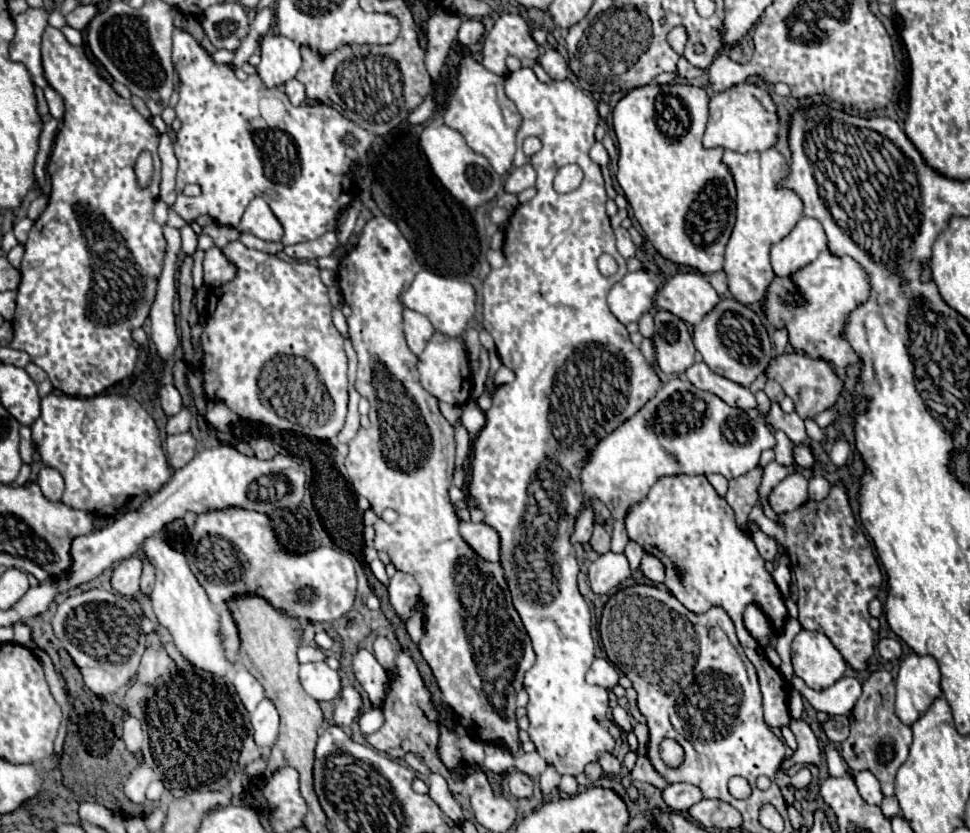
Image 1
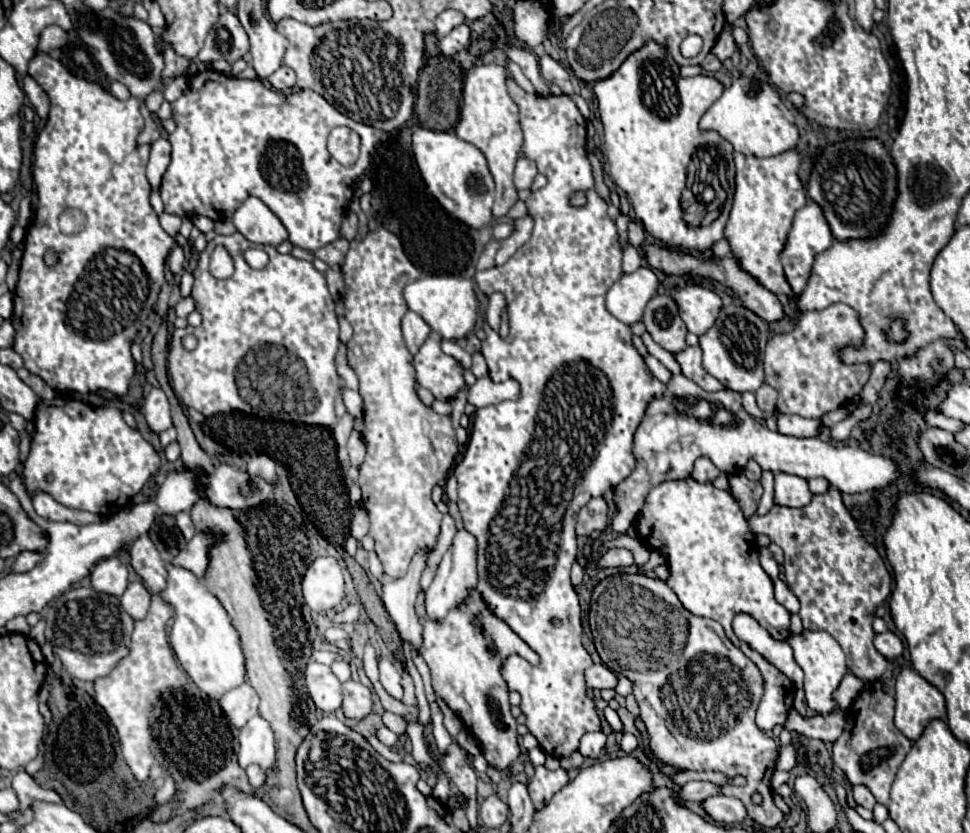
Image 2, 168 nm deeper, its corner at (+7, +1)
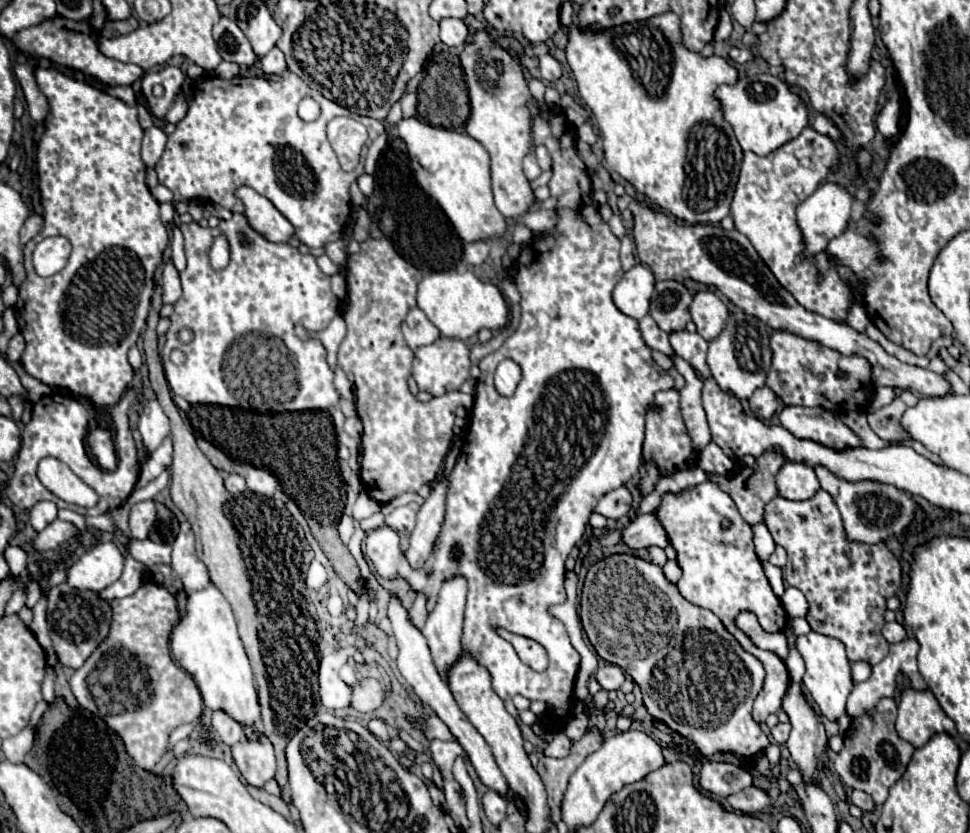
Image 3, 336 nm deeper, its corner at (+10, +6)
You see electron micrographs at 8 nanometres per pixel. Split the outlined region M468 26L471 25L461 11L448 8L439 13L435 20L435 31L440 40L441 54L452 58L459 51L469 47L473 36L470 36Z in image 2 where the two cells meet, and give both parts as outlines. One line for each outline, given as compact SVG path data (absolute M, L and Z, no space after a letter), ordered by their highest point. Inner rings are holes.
M450 8L445 9L445 11L439 13L435 20L435 31L437 31L438 40L442 40L452 29L465 23L468 23L468 20L462 15L461 11Z
M470 23L458 25L455 29L452 29L448 35L445 35L439 42L439 49L441 54L445 57L452 58L459 51L467 49L471 44L473 36L470 36Z

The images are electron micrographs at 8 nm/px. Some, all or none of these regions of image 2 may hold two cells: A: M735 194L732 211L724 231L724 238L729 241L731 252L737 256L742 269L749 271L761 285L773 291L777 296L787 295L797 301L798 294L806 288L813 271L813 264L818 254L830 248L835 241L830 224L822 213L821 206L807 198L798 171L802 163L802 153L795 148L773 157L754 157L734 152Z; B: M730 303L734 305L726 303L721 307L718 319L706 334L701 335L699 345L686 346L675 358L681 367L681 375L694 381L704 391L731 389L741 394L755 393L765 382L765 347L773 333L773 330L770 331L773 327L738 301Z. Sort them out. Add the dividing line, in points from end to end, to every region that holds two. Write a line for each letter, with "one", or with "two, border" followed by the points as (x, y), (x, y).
A: two, border (808, 199), (794, 214), (785, 244), (779, 254), (785, 278), (792, 292), (797, 295)
B: two, border (699, 345), (701, 349), (701, 365), (725, 388)

